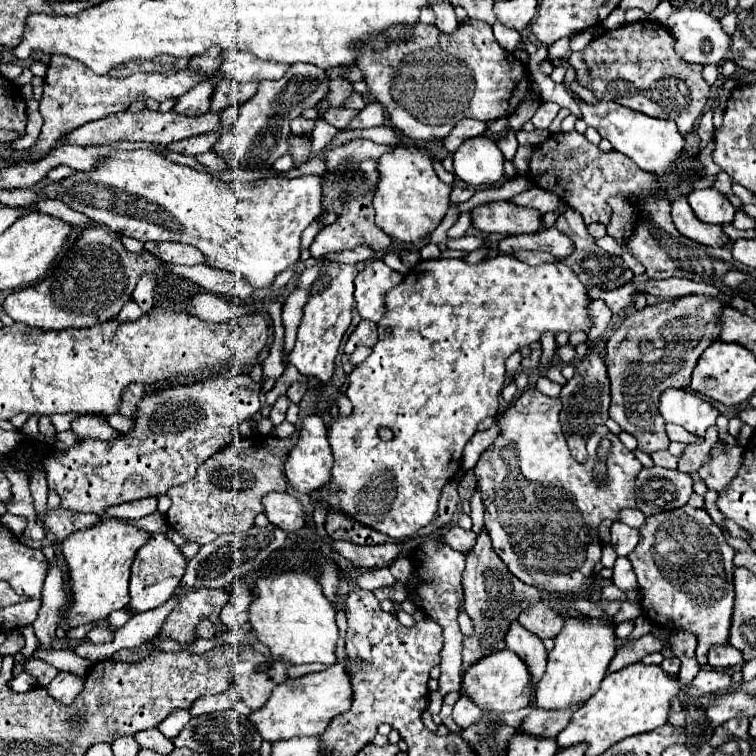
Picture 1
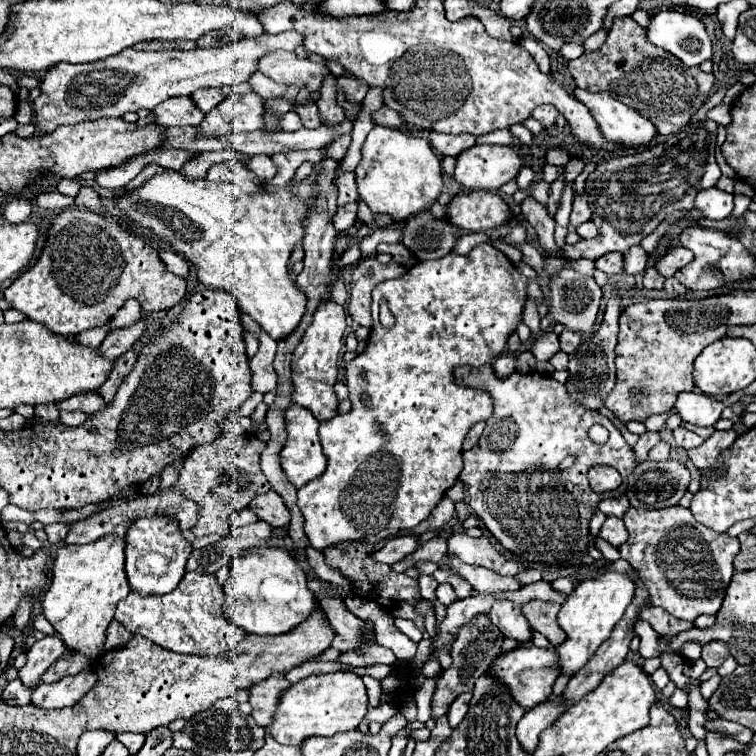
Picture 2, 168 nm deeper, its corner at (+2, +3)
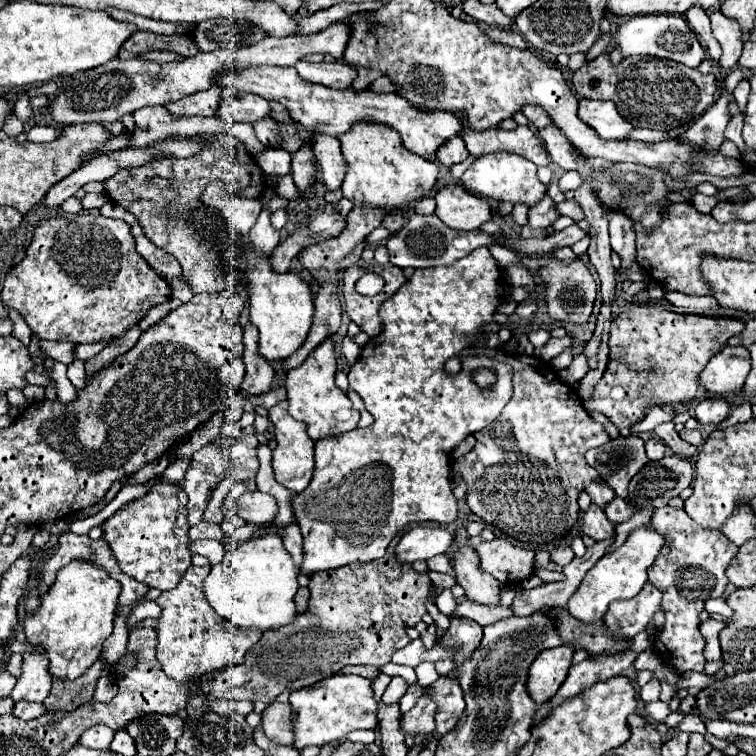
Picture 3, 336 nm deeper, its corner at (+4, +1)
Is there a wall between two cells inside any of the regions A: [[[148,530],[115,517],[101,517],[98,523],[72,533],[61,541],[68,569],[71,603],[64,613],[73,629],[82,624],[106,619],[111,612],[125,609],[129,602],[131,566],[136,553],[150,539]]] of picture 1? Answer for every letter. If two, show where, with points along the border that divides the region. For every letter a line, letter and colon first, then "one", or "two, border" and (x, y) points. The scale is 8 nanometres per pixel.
A: one

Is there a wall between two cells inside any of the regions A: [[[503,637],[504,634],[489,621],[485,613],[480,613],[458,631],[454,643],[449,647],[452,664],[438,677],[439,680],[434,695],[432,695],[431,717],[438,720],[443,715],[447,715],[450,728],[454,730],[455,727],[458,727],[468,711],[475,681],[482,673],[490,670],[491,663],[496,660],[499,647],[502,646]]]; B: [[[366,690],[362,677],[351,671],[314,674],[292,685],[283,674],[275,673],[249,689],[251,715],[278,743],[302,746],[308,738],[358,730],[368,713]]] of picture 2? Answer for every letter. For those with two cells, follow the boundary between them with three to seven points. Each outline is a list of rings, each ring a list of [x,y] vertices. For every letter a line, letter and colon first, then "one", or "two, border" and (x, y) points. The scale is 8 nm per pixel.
A: two, border (470, 692), (462, 692), (449, 705), (446, 711), (447, 714)
B: two, border (291, 686), (280, 695), (276, 713), (266, 730)

